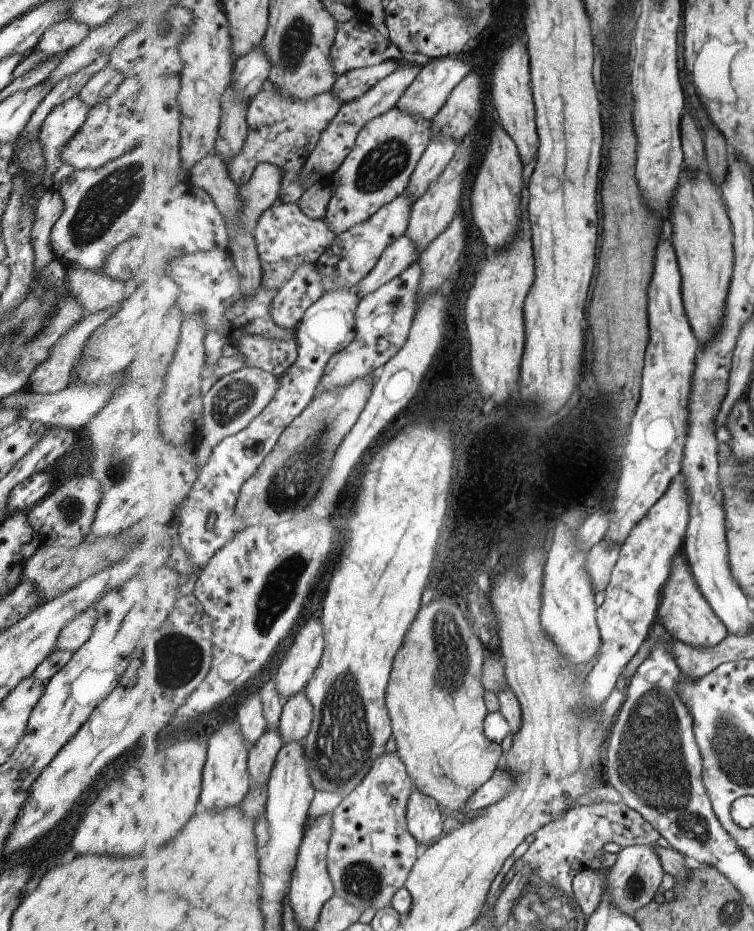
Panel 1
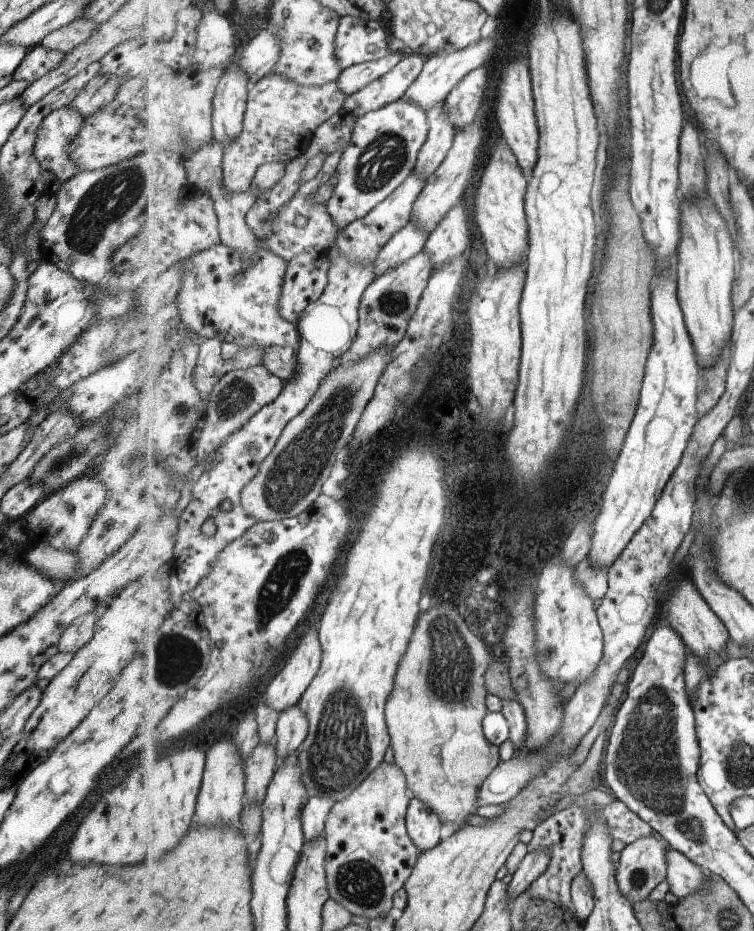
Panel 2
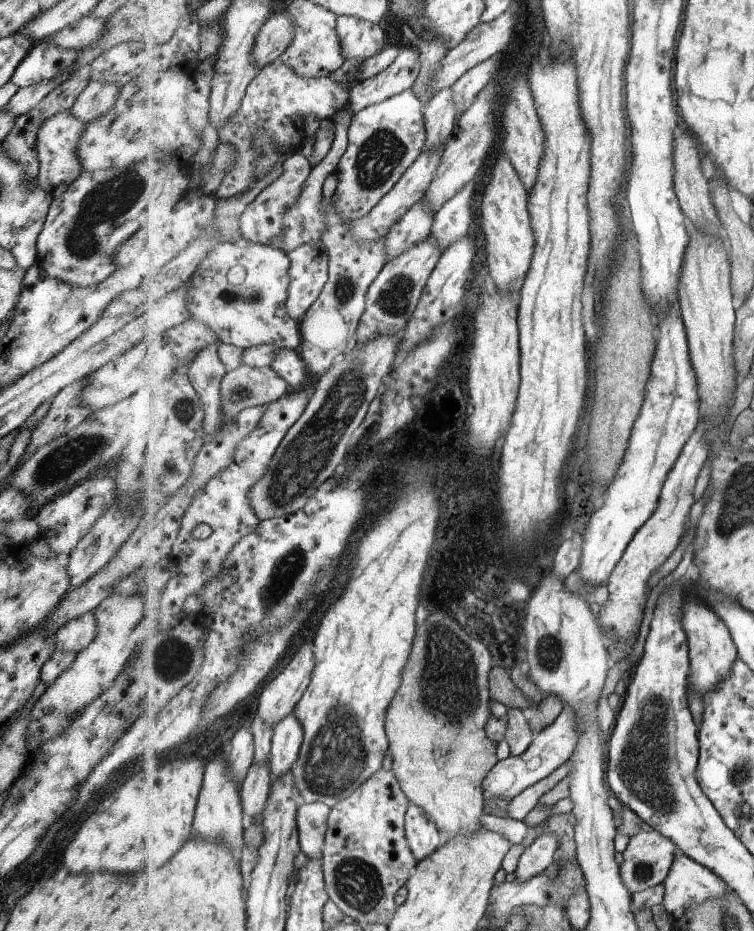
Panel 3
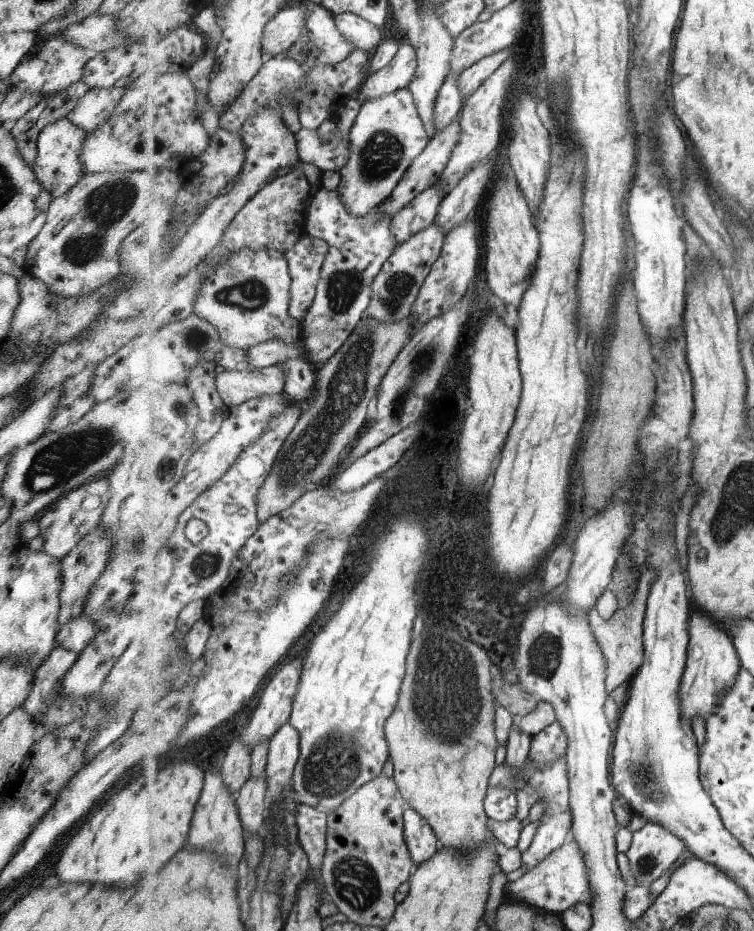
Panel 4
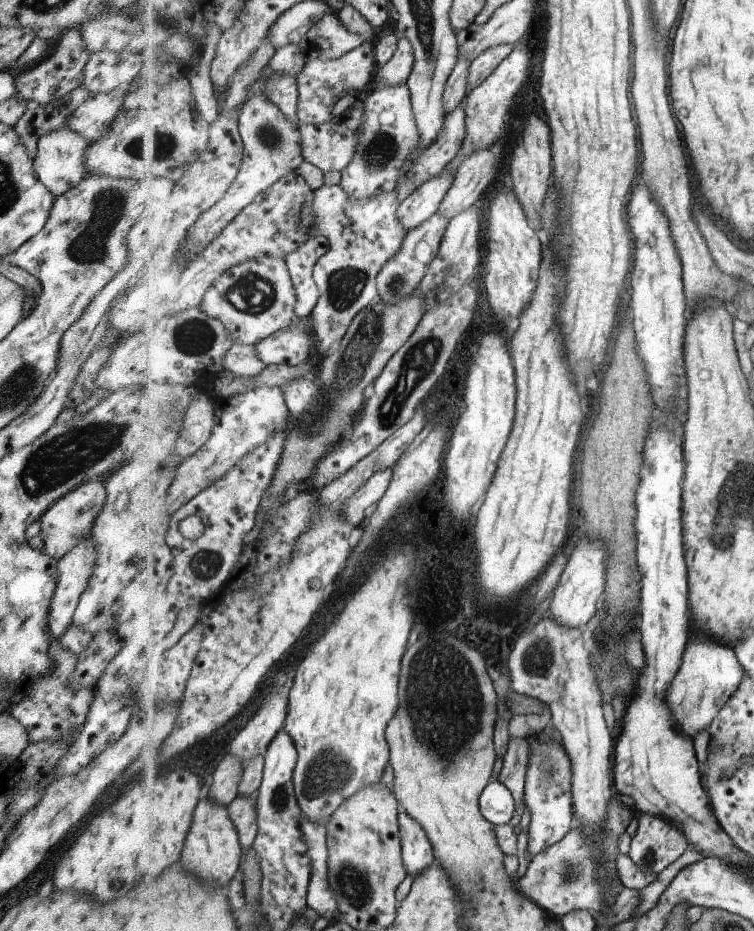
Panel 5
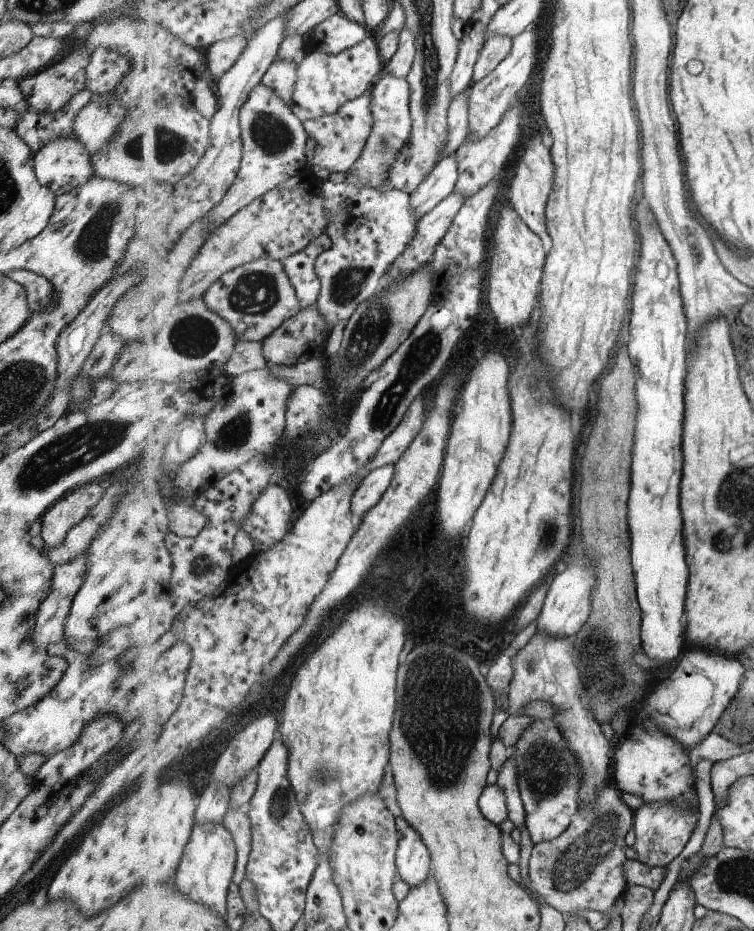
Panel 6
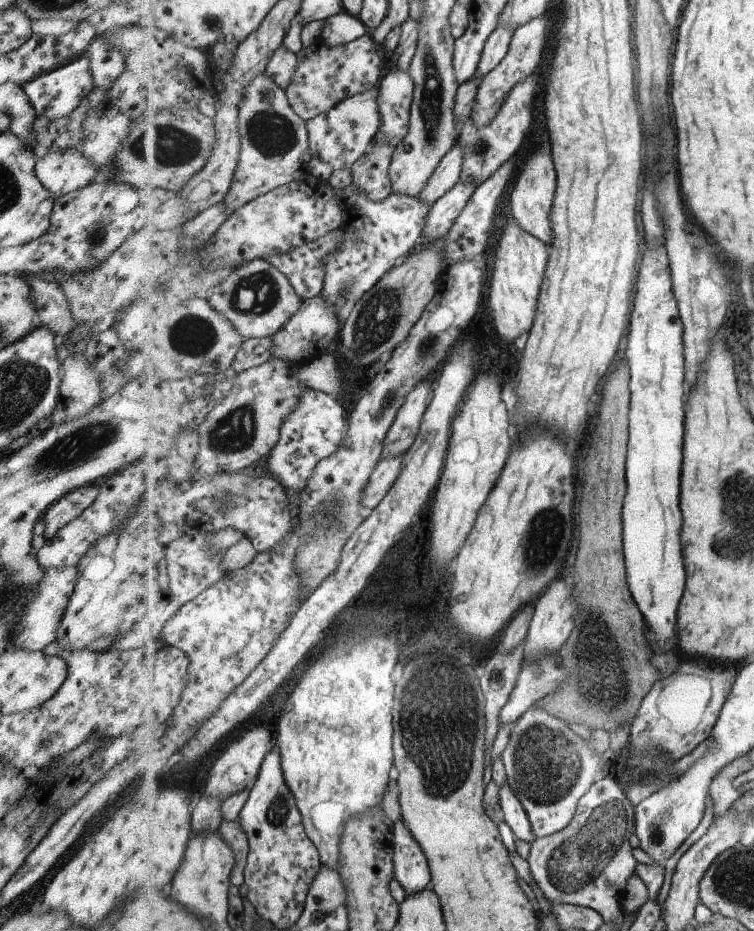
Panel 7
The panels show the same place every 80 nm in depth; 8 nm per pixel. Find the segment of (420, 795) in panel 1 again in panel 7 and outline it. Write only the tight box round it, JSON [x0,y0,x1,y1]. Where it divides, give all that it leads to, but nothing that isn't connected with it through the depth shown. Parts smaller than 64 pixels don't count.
[394,818,431,895]

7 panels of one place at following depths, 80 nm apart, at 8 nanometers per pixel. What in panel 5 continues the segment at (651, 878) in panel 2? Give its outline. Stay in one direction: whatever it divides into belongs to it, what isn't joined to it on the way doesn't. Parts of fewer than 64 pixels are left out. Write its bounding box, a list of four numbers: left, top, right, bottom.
[629,814,690,875]

